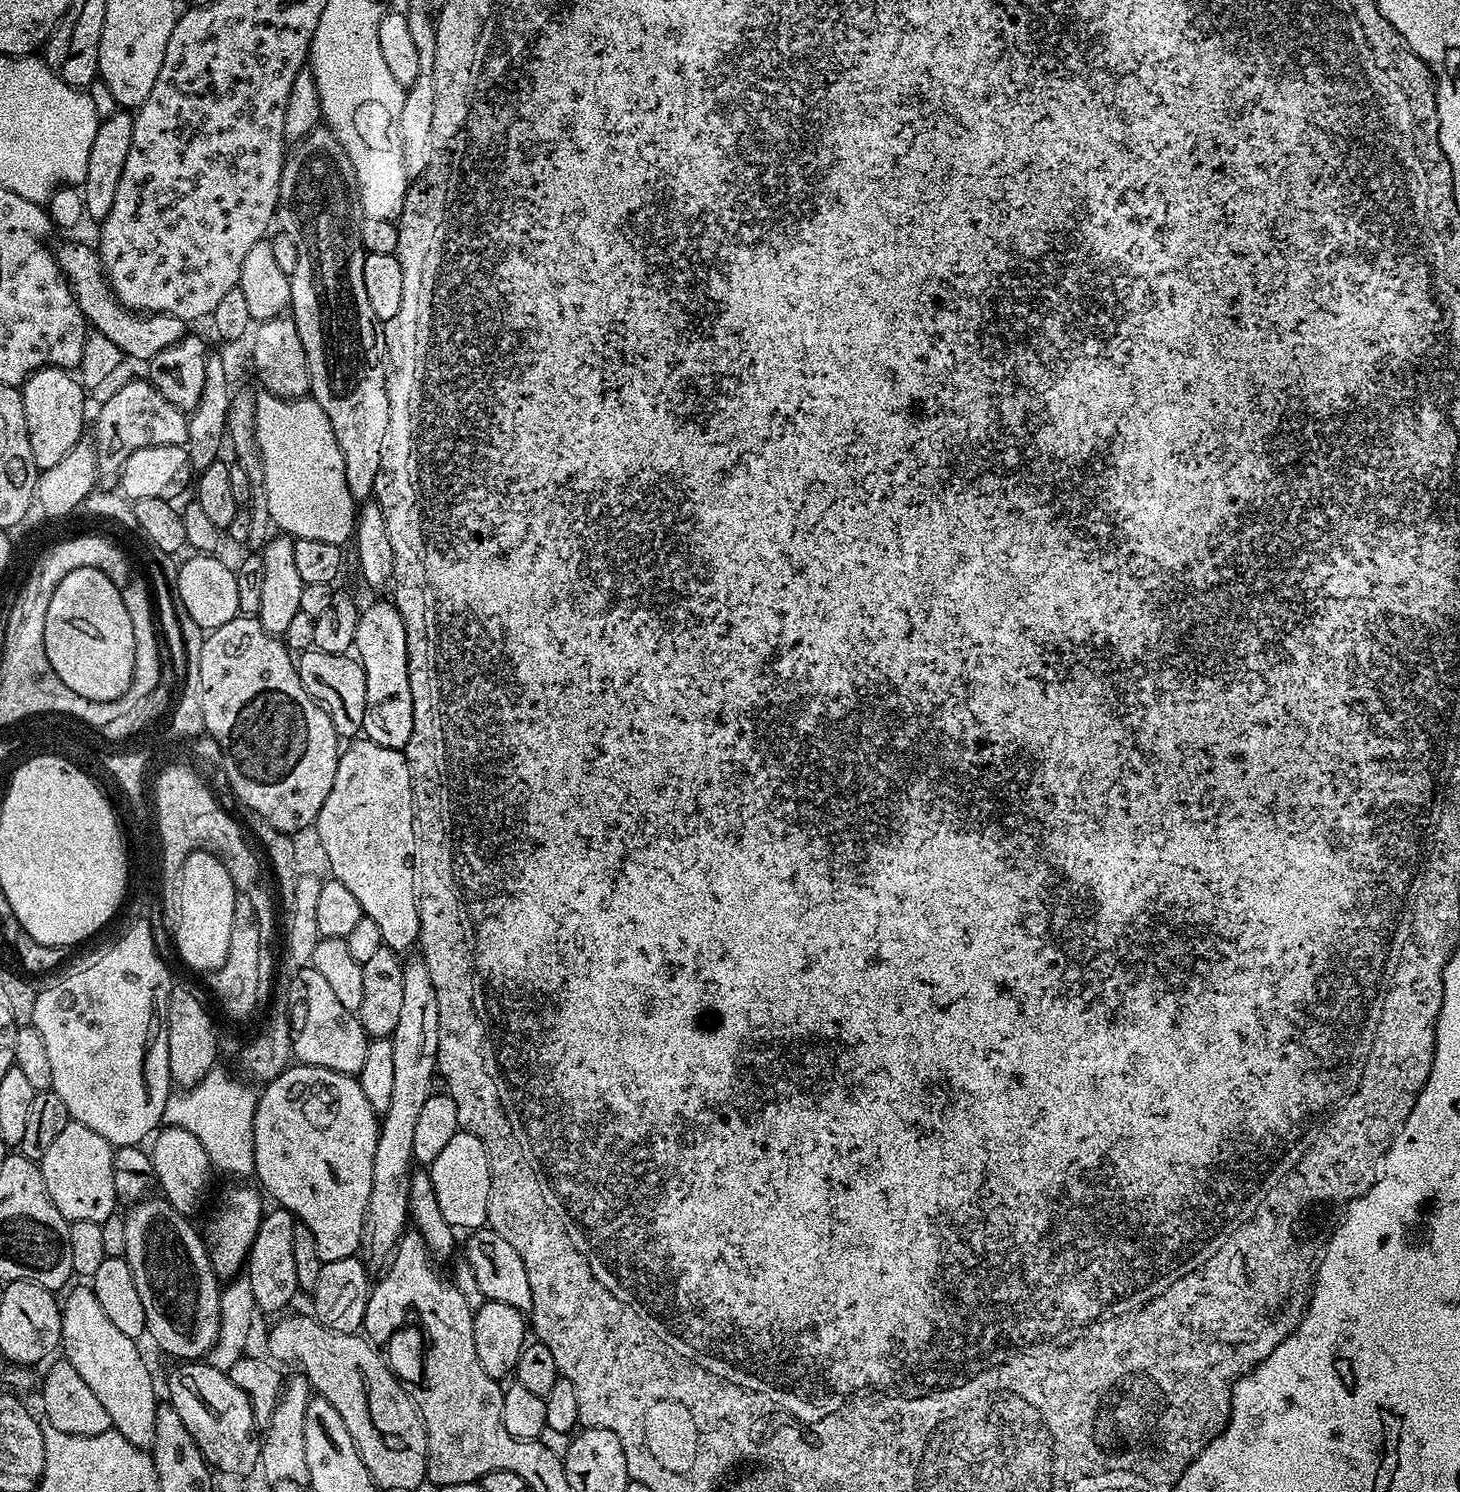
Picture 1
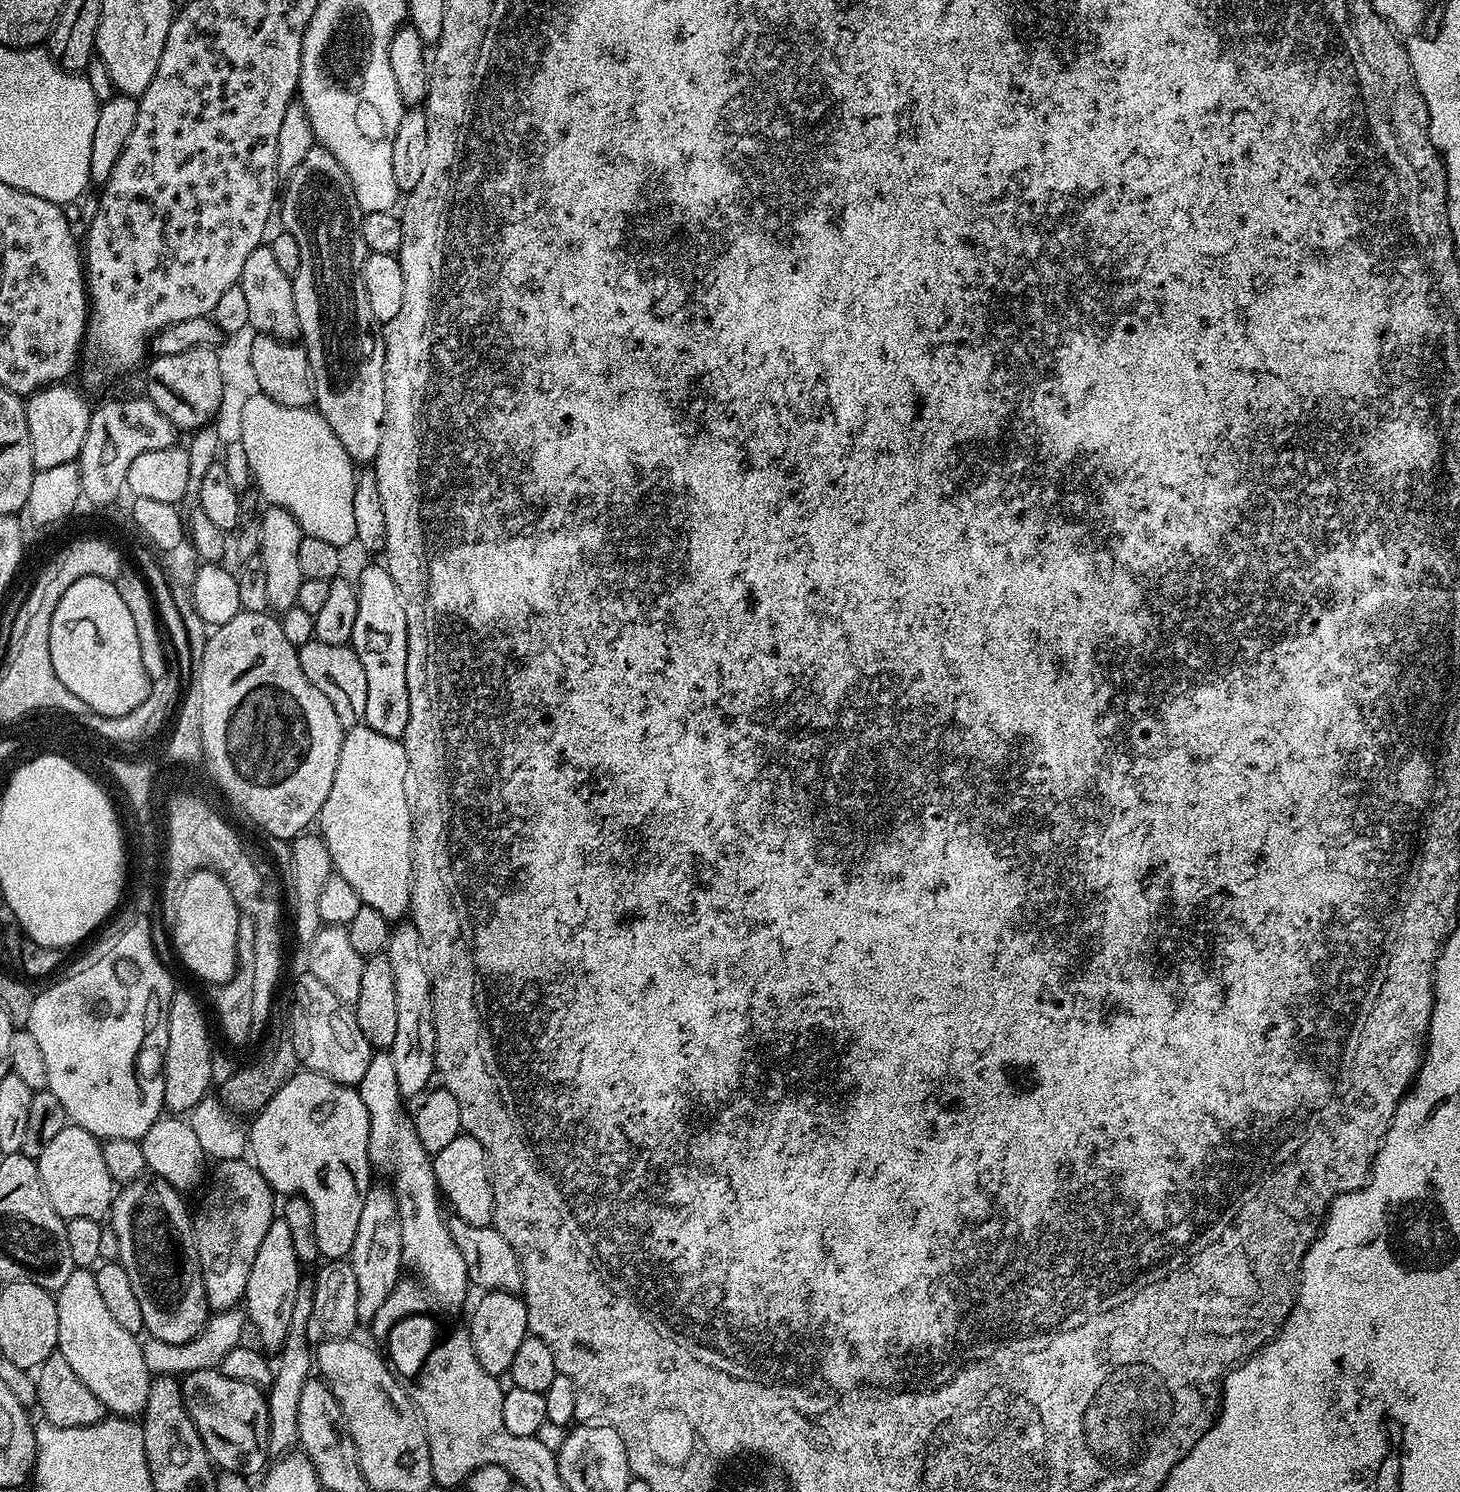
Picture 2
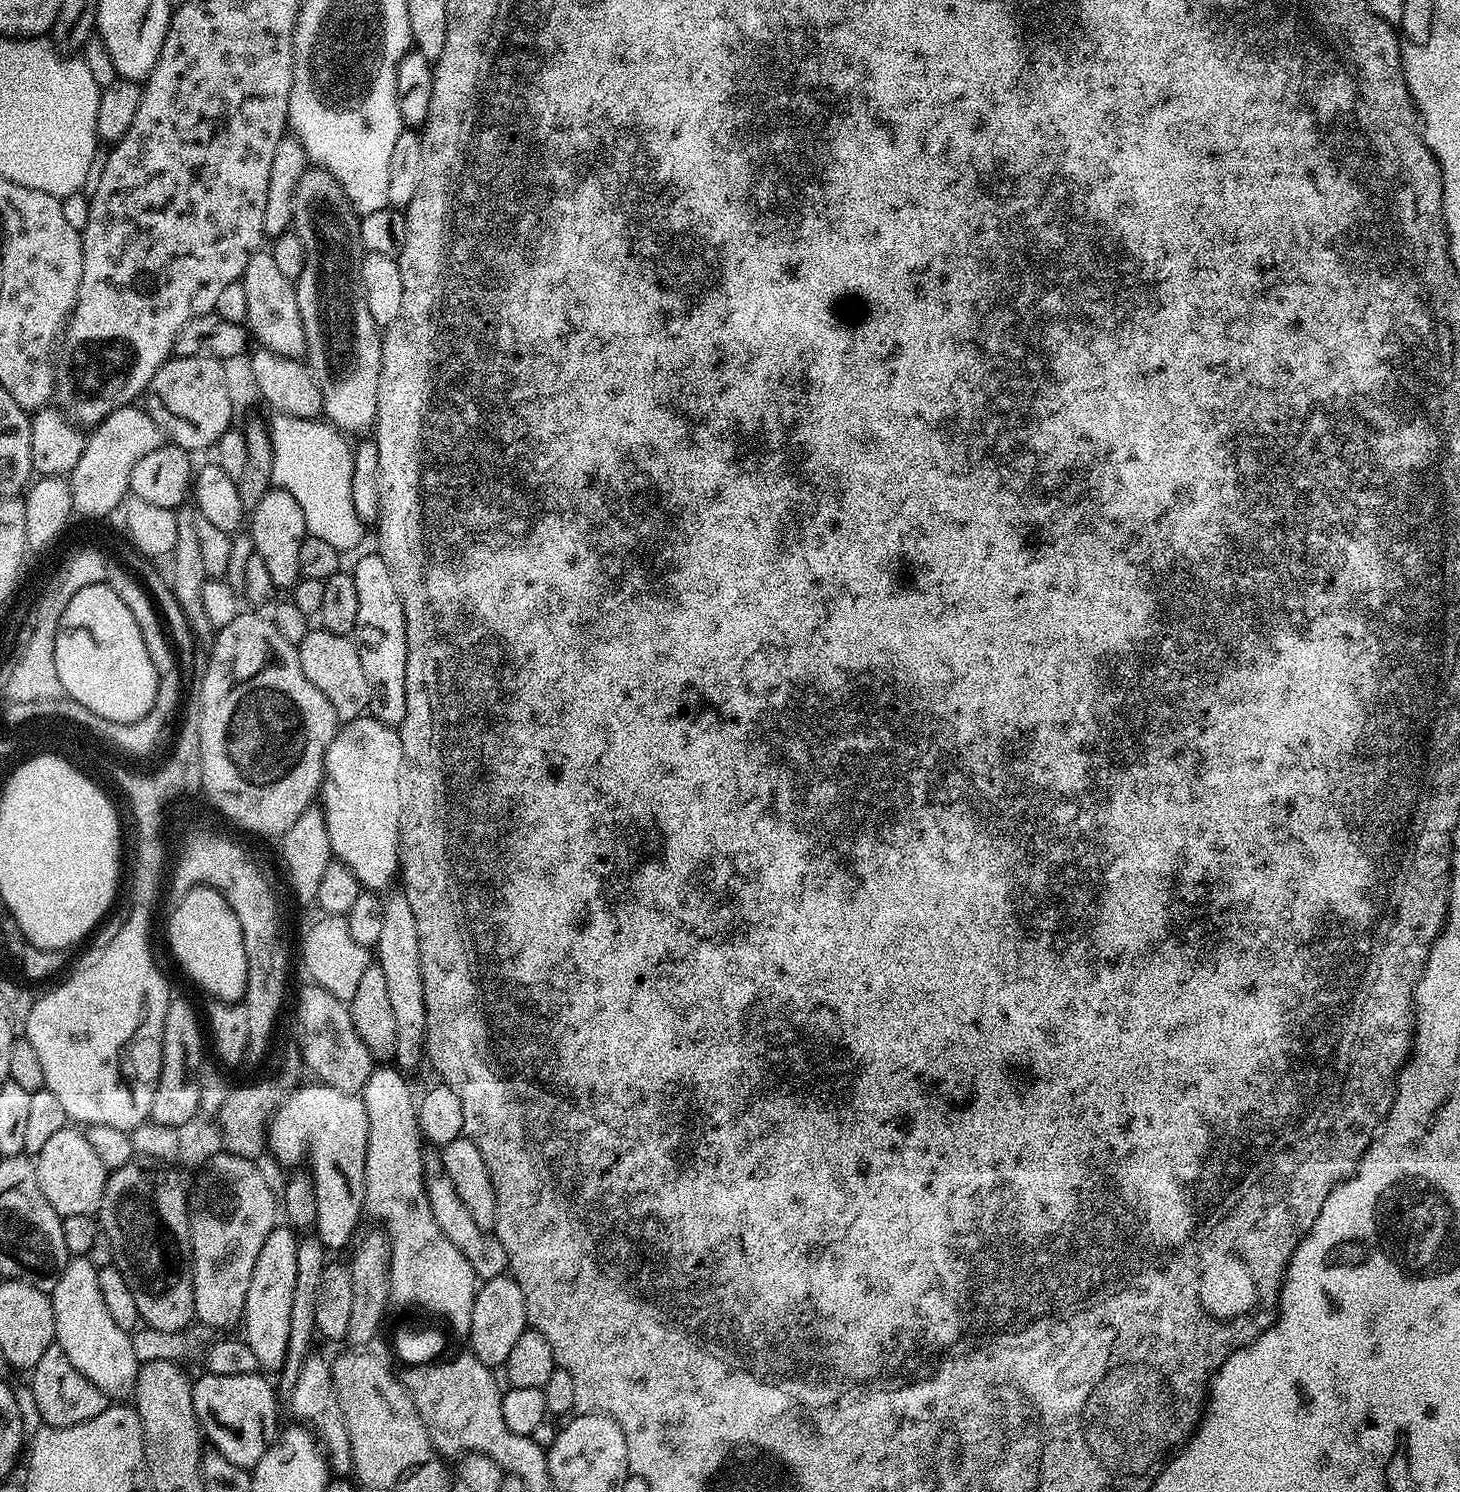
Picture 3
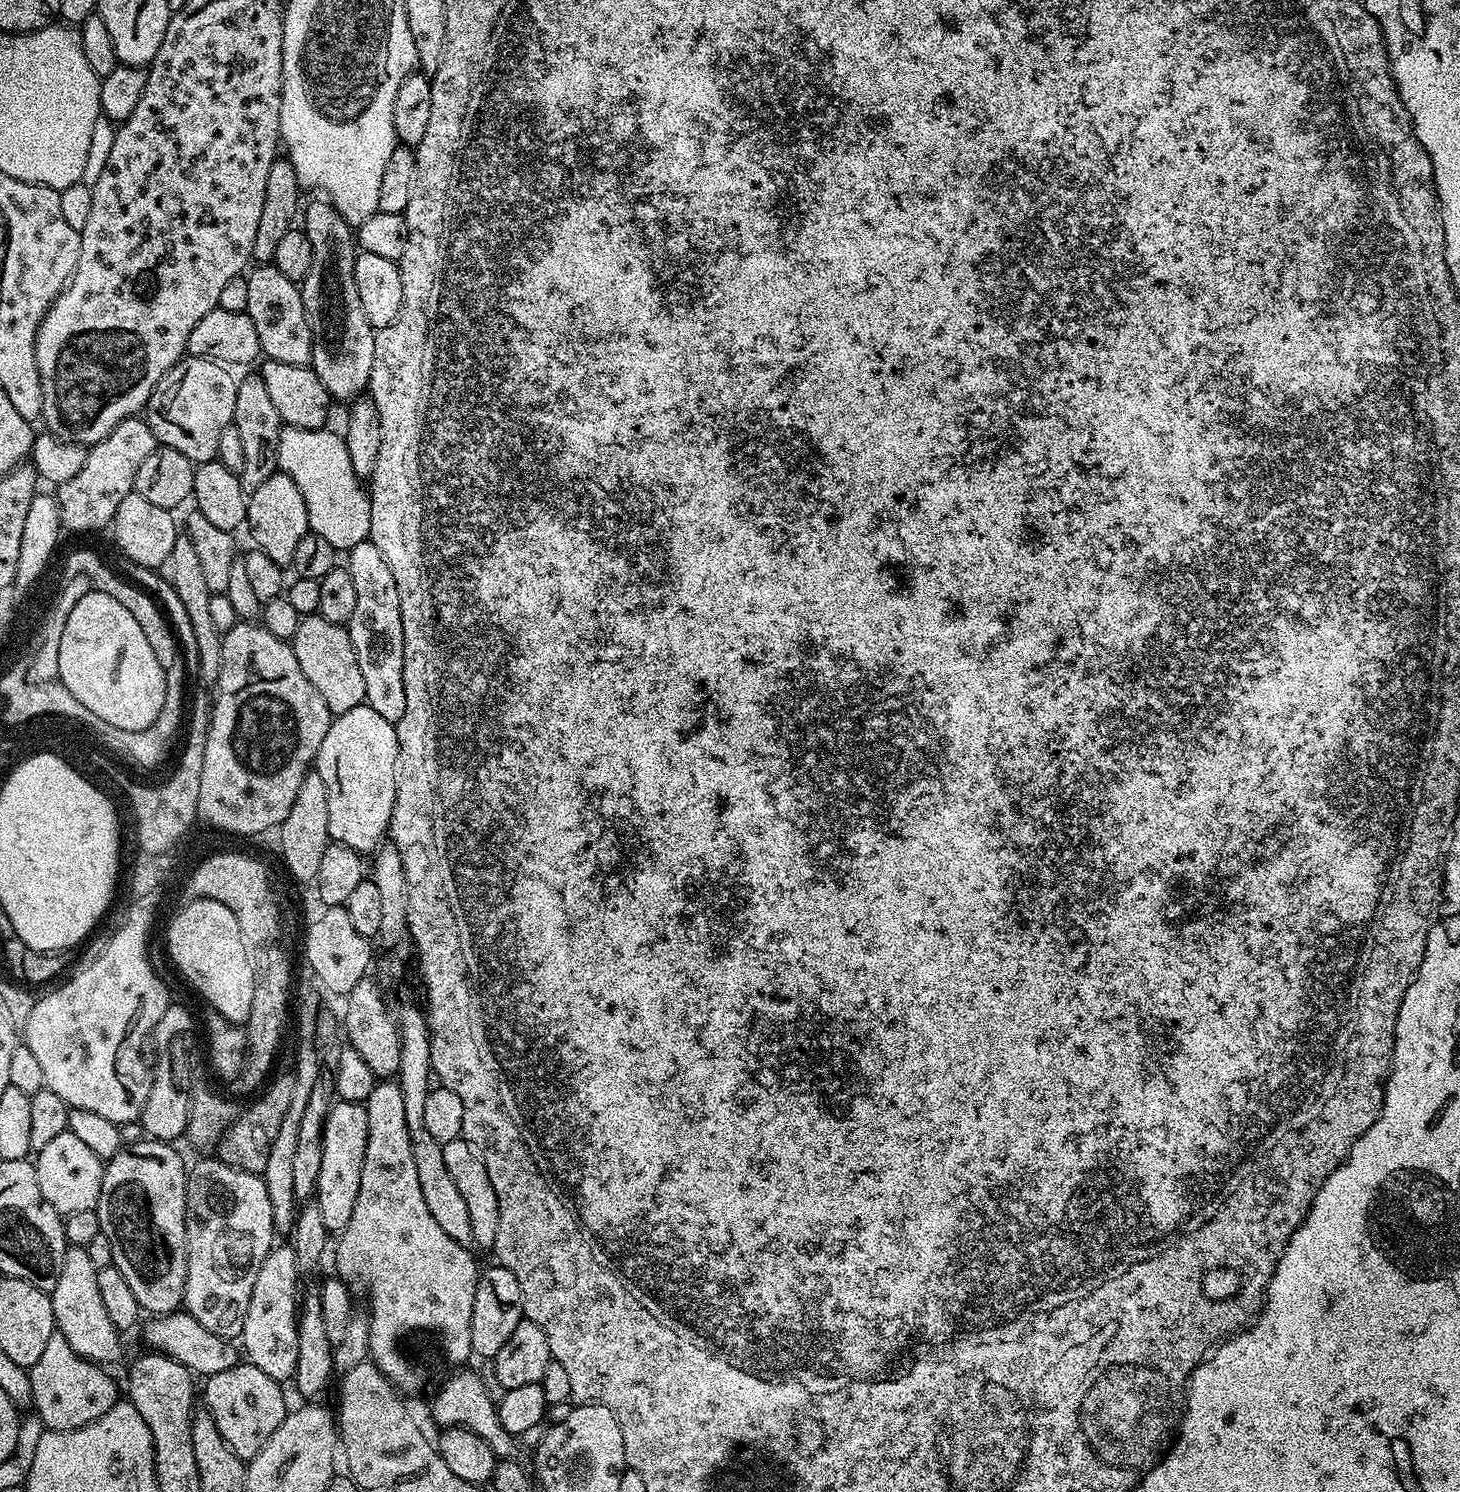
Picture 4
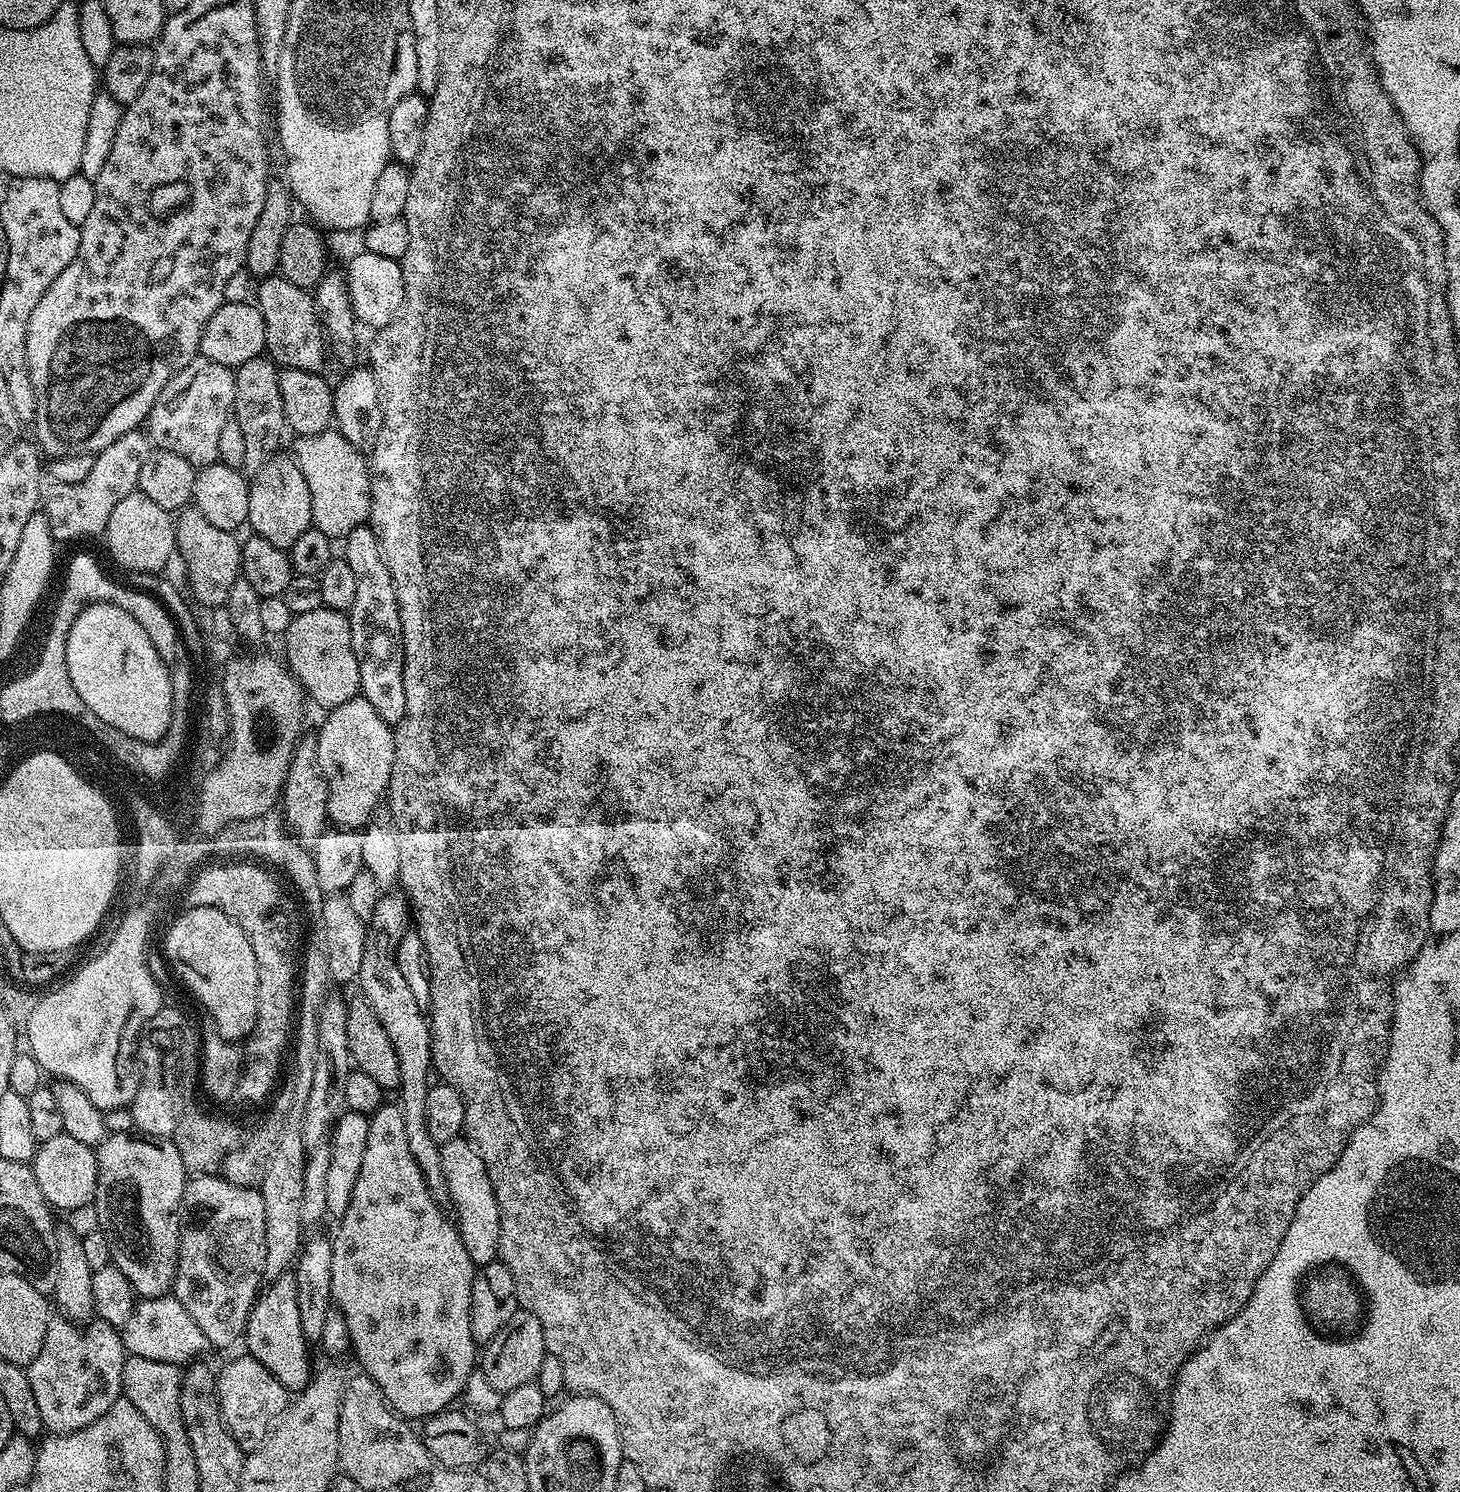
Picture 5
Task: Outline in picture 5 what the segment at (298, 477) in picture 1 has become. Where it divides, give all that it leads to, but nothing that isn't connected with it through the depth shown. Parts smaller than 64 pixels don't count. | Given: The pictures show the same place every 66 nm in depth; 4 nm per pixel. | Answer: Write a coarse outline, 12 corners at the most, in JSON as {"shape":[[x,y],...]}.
{"shape":[[339,431],[296,436],[312,523],[333,538],[372,511],[370,464]]}

